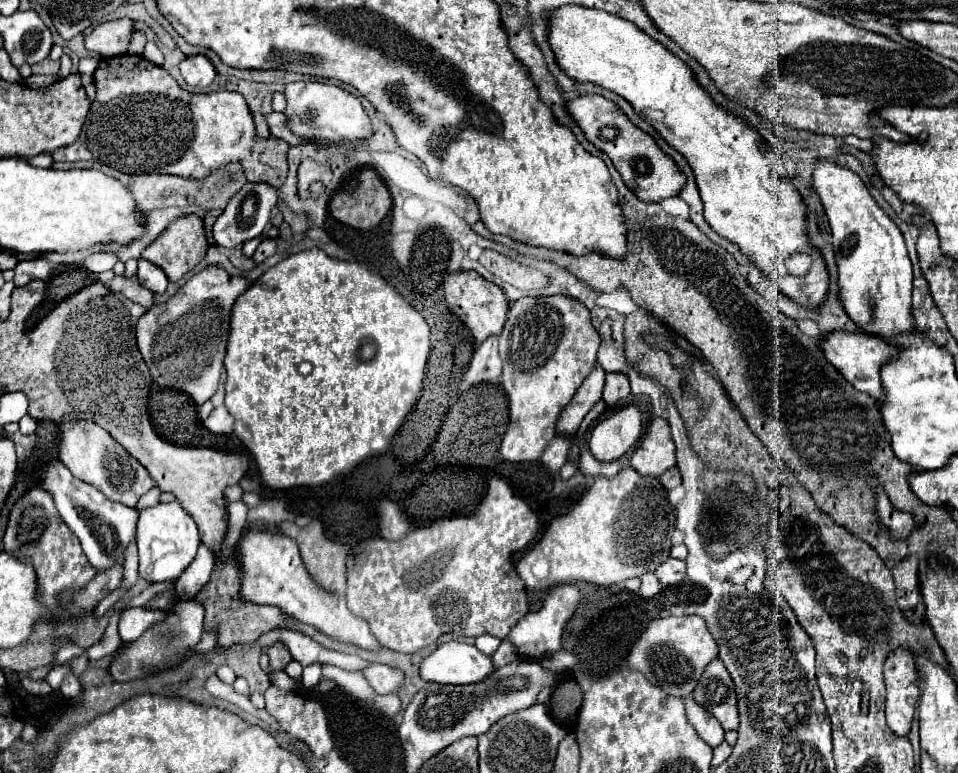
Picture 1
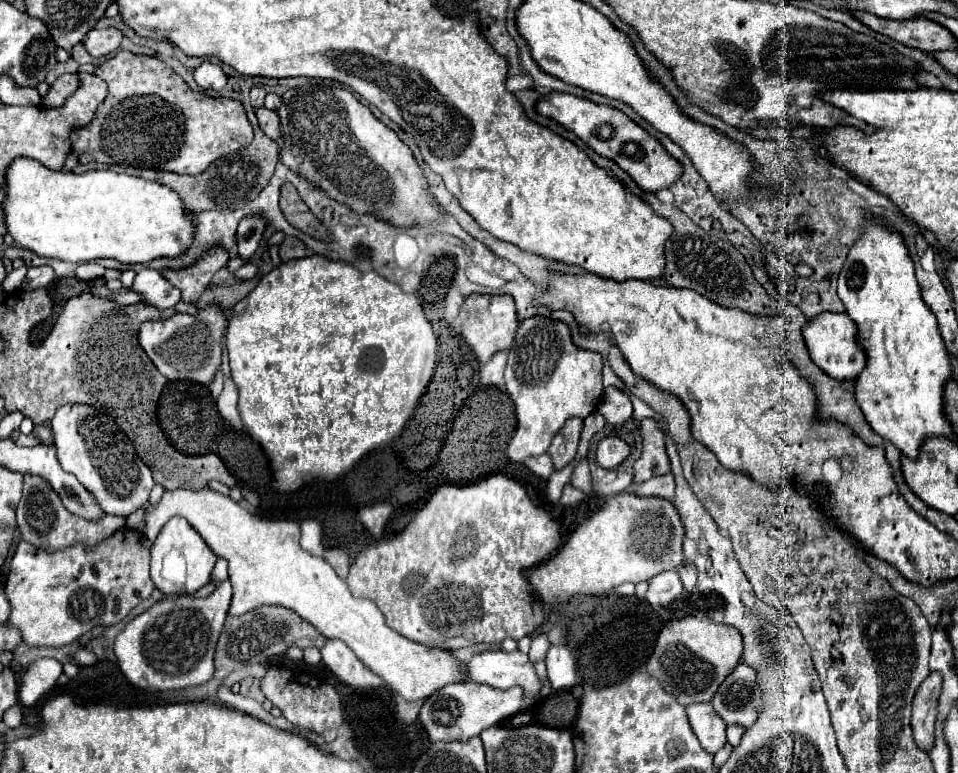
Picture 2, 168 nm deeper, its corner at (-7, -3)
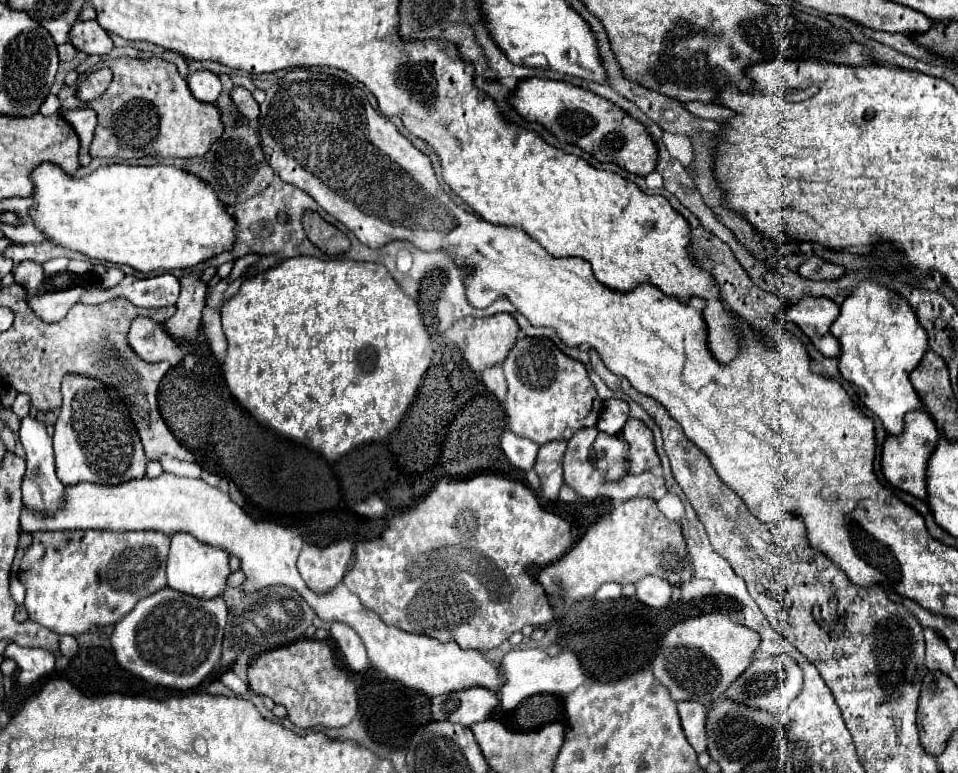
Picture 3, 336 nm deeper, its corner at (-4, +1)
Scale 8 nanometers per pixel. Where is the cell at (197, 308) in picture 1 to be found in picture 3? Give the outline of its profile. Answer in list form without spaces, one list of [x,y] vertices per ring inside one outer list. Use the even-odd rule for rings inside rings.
[[[138,317],[136,323],[132,323],[128,331],[128,347],[144,361],[156,363],[156,361],[170,361],[176,365],[184,355],[188,355],[194,347],[192,345],[172,345],[168,341],[168,333],[160,323],[154,323],[150,319]]]

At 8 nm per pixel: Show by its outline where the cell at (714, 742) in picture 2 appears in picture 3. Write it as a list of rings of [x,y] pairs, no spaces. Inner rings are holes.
[[[680,701],[678,713],[682,721],[684,735],[696,753],[706,751],[706,733],[704,733],[704,717],[708,713],[708,705],[694,701]]]

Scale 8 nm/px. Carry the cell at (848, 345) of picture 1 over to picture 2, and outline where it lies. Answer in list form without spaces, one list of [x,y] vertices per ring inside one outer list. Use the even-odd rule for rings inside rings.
[[[821,313],[815,321],[803,327],[803,337],[815,365],[837,381],[857,381],[867,365],[865,349],[859,345],[859,329],[847,317],[847,313]]]

